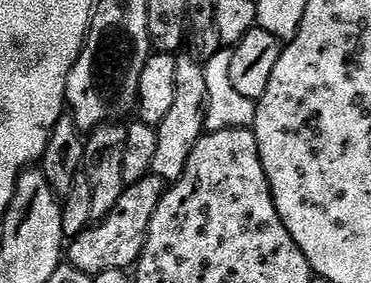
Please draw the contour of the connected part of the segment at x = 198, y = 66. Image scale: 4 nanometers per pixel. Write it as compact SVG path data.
M191 53L176 55L178 65L176 91L174 92L174 105L166 116L166 121L156 128L158 133L158 153L154 153L152 174L157 175L165 184L176 183L182 173L186 173L186 161L190 161L190 153L194 153L194 145L204 134L204 118L208 108L206 97L206 73L204 63Z

